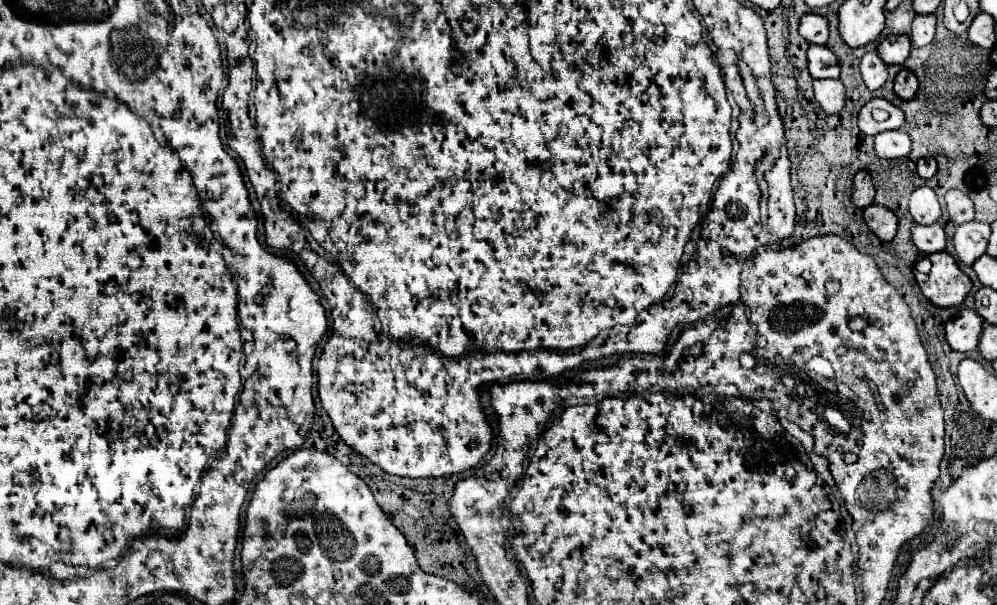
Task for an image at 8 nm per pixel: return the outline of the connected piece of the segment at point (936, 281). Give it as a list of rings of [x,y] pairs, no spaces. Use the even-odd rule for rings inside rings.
[[[946,251],[922,257],[928,257],[932,261],[930,273],[918,273],[918,271],[914,273],[922,293],[938,307],[960,305],[970,293],[972,281],[964,271],[960,271],[958,261]]]

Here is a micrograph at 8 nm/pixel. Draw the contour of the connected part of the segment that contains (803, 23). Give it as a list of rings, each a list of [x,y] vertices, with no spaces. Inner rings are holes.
[[[808,13],[800,19],[800,33],[802,37],[806,37],[808,43],[818,43],[818,45],[826,45],[828,41],[828,21],[822,15],[816,13]]]

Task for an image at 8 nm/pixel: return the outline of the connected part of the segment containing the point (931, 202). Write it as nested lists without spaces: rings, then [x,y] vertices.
[[[918,187],[910,197],[910,215],[920,225],[932,225],[940,219],[940,203],[934,189]]]

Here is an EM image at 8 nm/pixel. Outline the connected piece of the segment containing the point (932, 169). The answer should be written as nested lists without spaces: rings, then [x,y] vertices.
[[[922,157],[922,159],[918,161],[918,175],[920,175],[922,179],[934,177],[936,171],[938,171],[938,163],[936,163],[934,157]]]

